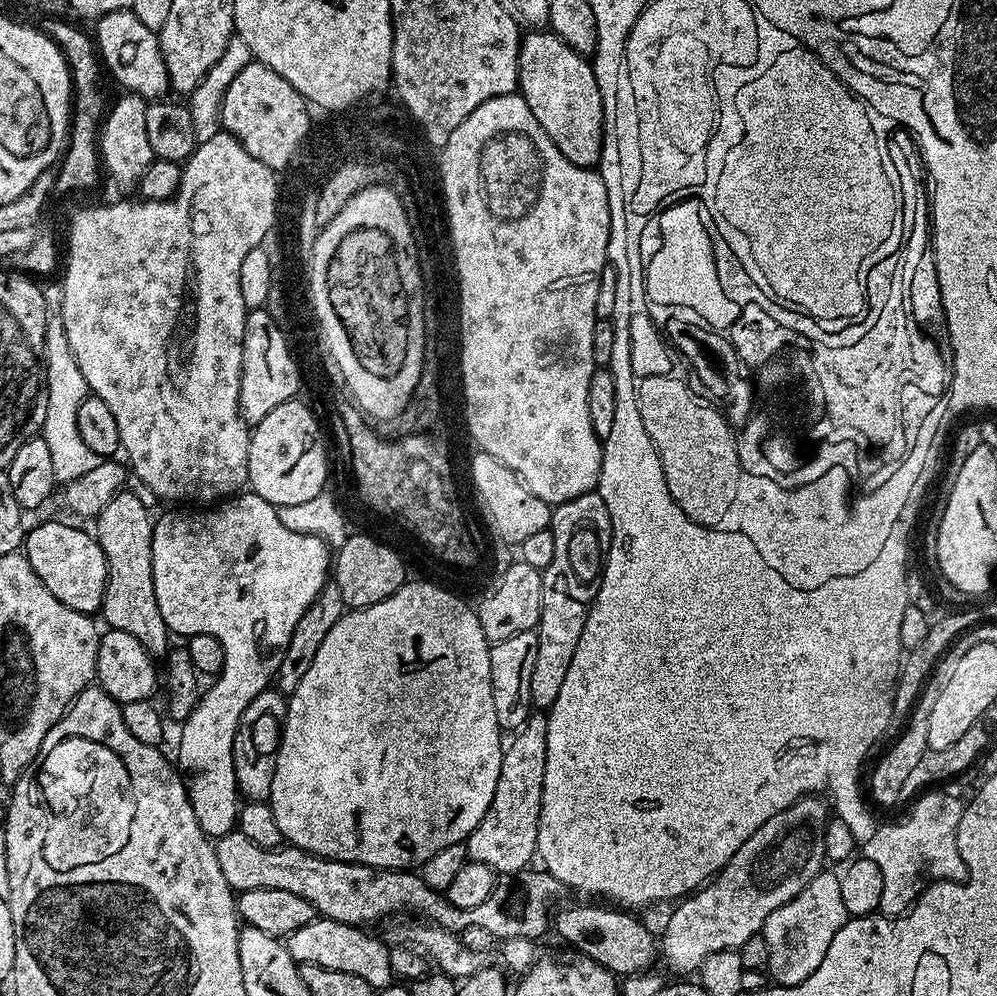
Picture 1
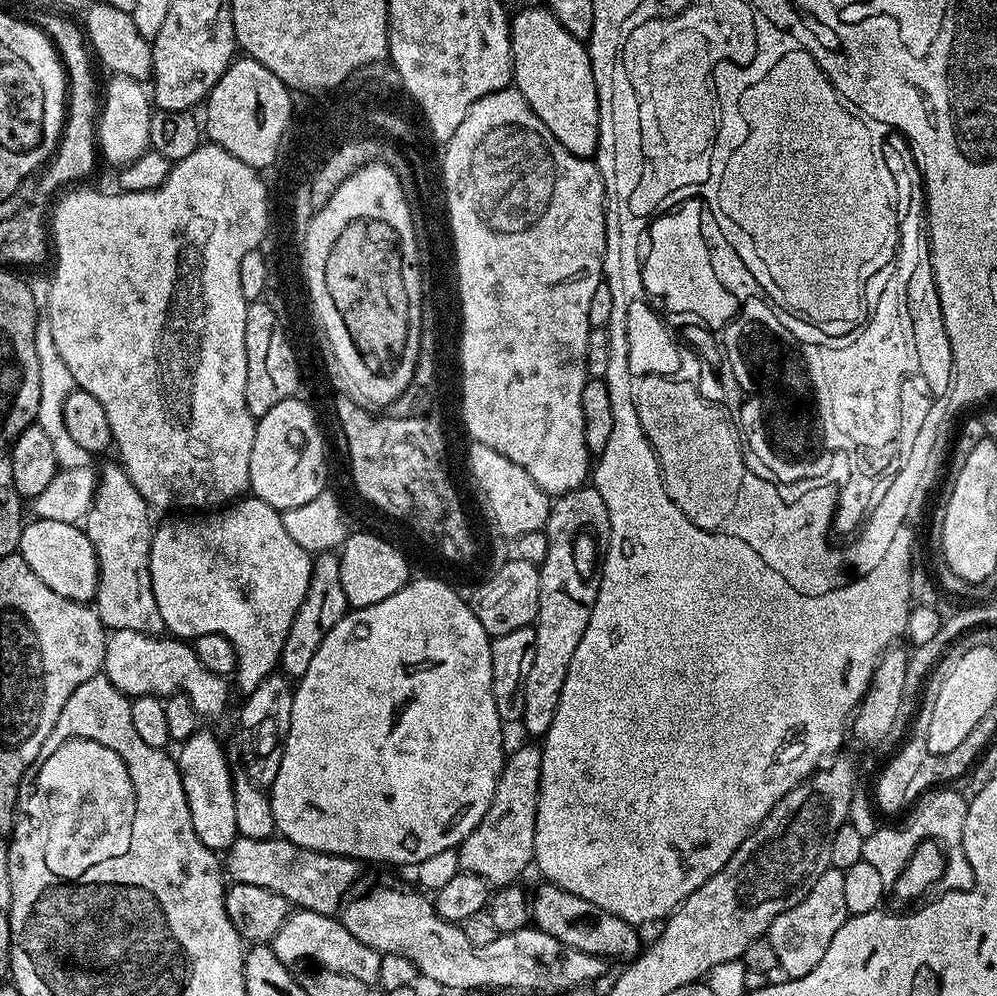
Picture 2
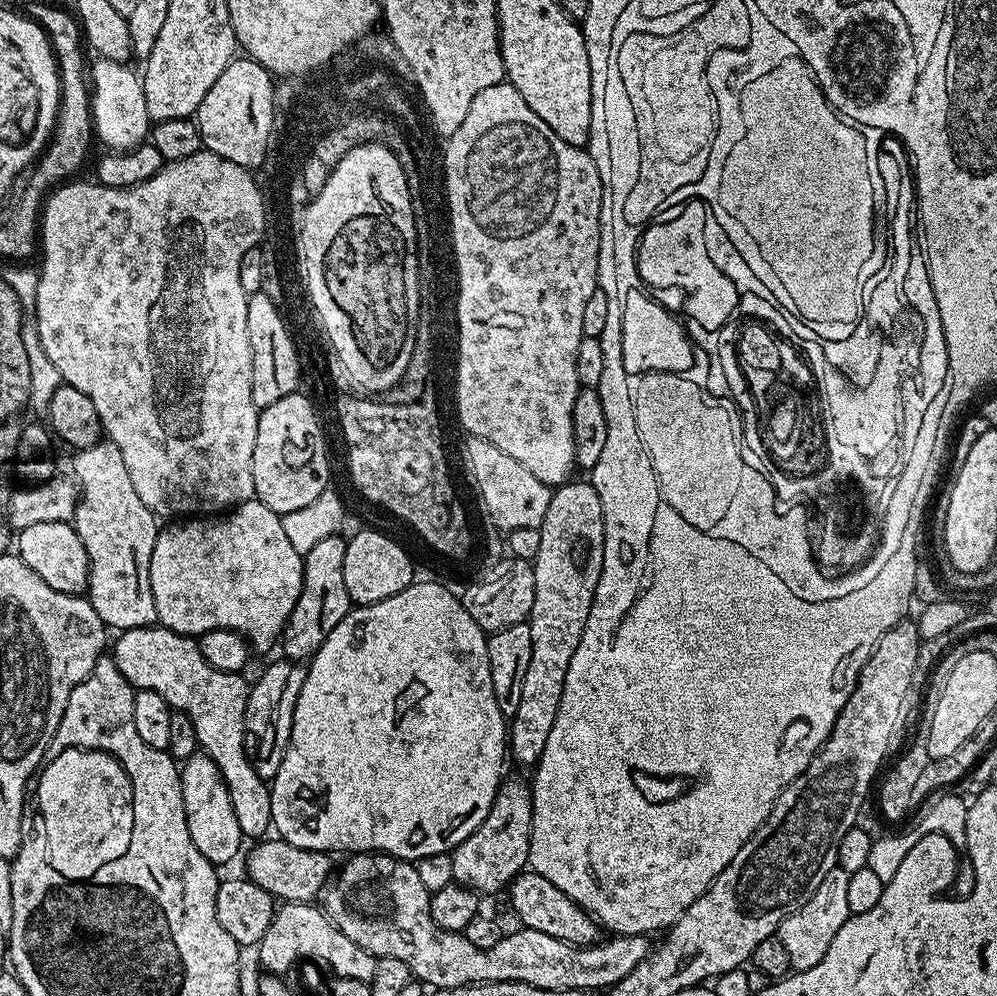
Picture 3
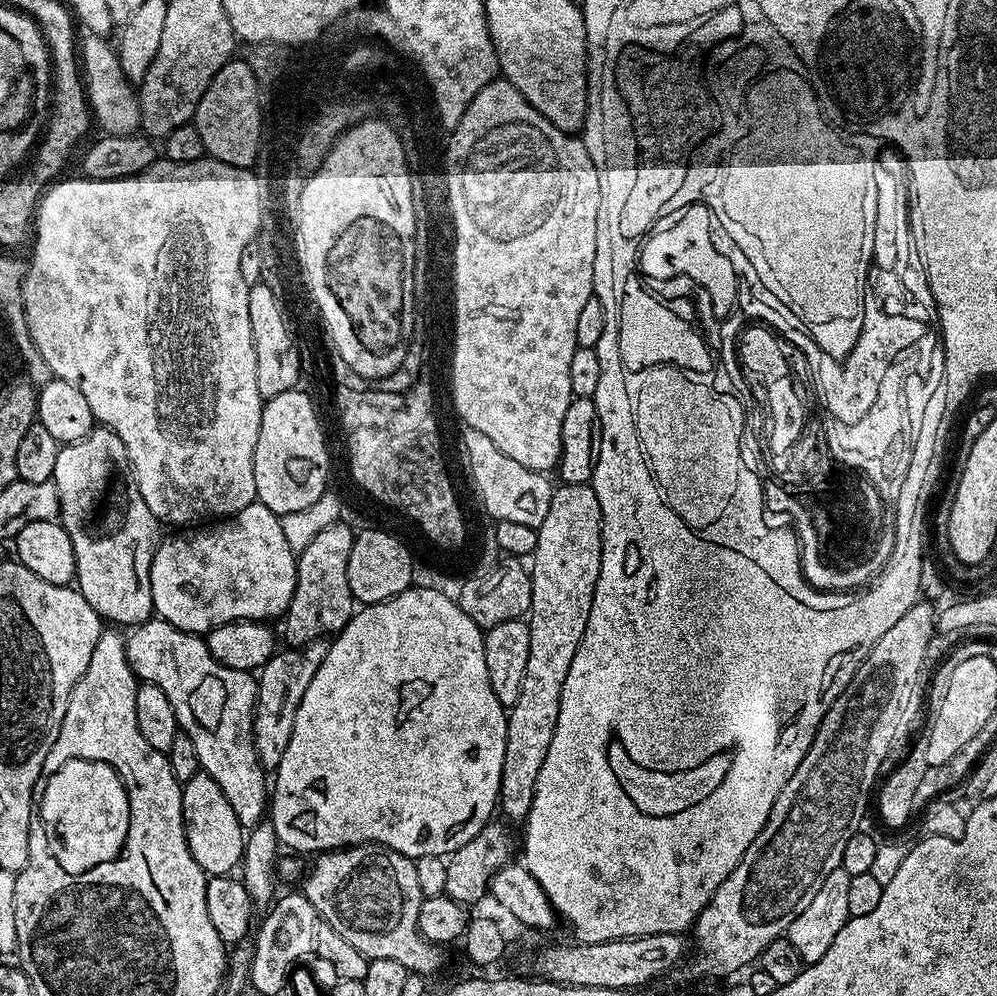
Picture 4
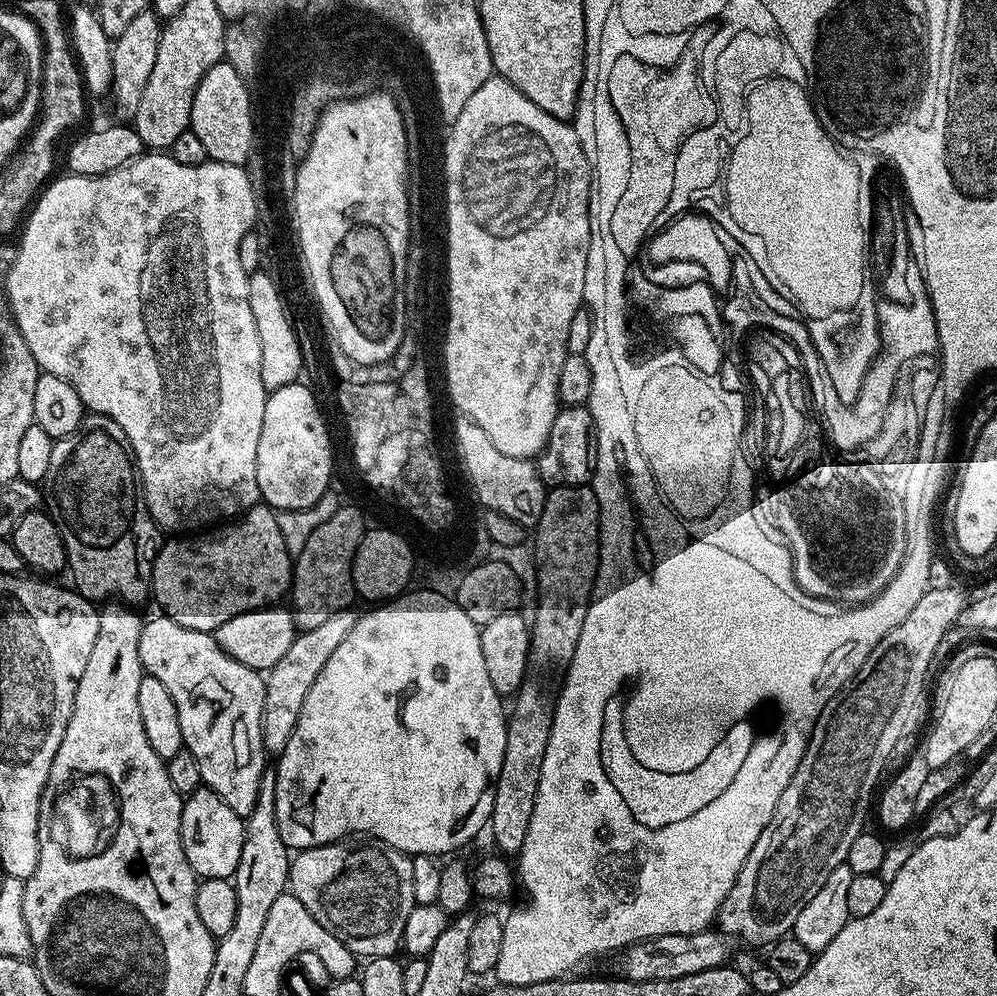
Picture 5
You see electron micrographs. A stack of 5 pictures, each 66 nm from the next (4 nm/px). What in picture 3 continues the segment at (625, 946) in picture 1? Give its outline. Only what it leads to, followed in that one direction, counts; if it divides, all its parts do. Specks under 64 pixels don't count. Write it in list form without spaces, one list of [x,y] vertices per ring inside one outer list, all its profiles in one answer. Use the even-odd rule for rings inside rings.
[[[524,870],[513,877],[506,888],[506,895],[512,903],[512,912],[520,919],[519,923],[530,930],[538,930],[542,934],[550,934],[550,938],[558,938],[571,944],[595,944],[601,939],[602,928],[596,919],[582,906],[578,906],[554,882],[546,882],[542,874]]]

